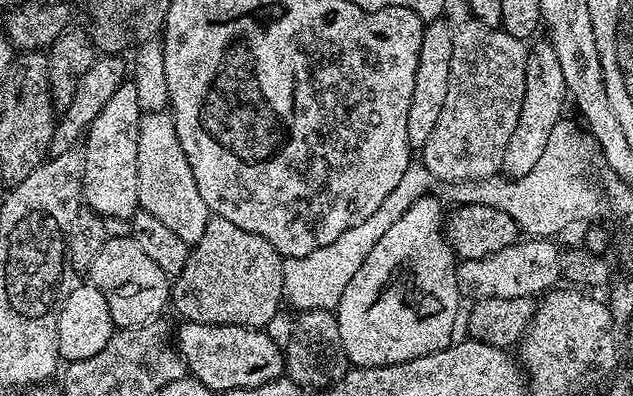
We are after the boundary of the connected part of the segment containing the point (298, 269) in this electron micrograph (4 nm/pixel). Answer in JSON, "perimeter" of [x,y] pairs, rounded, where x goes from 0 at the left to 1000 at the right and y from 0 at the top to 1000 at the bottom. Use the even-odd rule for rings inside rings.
{"perimeter":[[[597,530],[570,558],[567,568],[539,588],[532,606],[494,631],[477,652],[450,649],[445,664],[445,725],[452,763],[460,765],[472,785],[494,778],[528,783],[536,768],[539,740],[575,667],[585,631],[615,578],[615,573],[605,573],[605,563],[592,553],[592,543],[599,543]]]}

